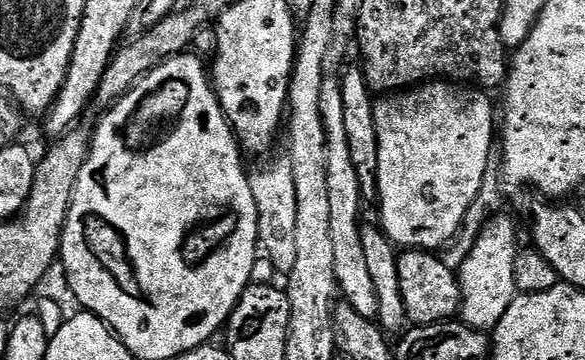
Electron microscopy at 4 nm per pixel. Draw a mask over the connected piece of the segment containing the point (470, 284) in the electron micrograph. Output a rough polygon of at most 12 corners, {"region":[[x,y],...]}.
{"region":[[484,223],[457,272],[462,322],[487,333],[519,294],[517,227]]}

